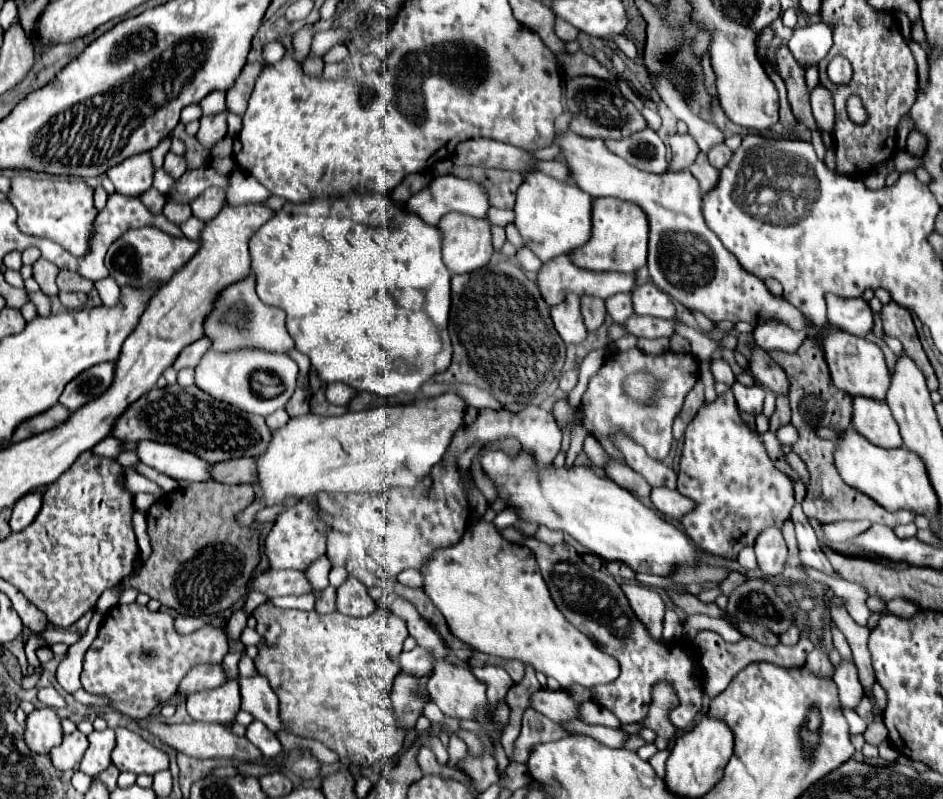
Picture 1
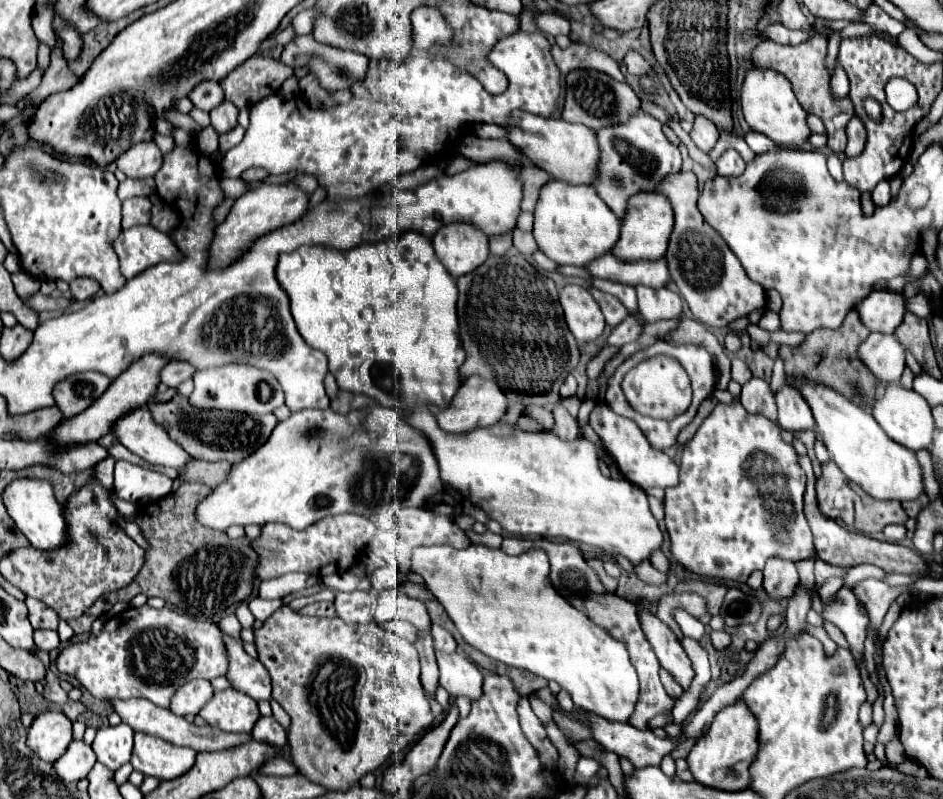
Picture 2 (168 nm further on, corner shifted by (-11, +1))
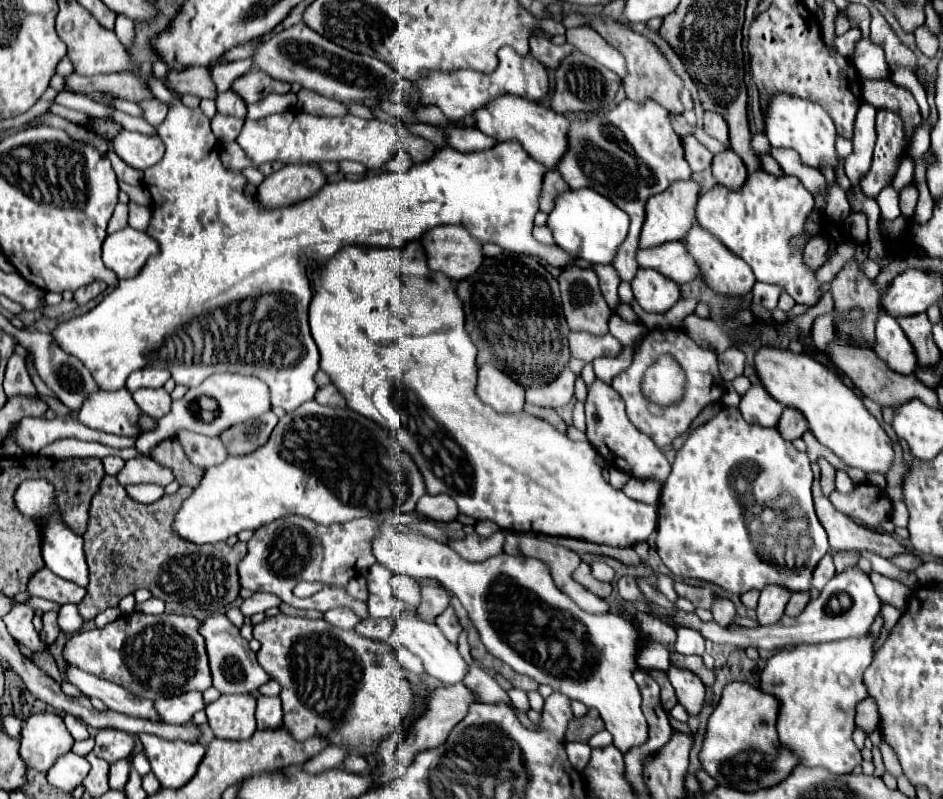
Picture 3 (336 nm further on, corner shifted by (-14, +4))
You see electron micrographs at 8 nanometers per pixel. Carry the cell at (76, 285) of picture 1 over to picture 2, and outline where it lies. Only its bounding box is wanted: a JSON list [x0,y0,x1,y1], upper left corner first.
[69,277,101,301]

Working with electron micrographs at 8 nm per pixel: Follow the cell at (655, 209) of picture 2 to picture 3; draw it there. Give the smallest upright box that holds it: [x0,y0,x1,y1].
[640,180,700,248]

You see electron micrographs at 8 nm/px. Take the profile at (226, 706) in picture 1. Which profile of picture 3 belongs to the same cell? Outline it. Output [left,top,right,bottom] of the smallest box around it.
[206,694,256,740]

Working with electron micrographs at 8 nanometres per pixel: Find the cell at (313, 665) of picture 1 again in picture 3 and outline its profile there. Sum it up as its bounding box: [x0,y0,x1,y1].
[254,614,416,754]

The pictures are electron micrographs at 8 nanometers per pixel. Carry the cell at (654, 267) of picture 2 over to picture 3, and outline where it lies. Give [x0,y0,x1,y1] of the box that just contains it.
[638,240,702,284]

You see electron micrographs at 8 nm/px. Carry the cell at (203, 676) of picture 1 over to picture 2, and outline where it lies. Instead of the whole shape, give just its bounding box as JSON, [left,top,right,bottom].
[171,679,213,715]

